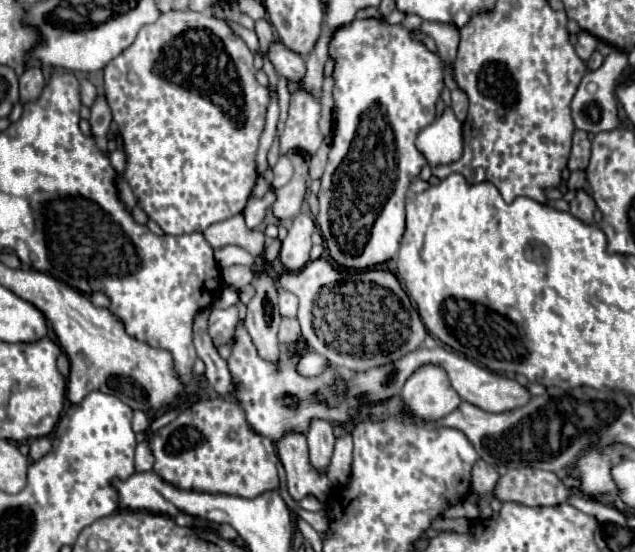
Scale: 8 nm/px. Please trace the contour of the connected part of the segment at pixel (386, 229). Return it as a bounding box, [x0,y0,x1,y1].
[317,18,443,270]

